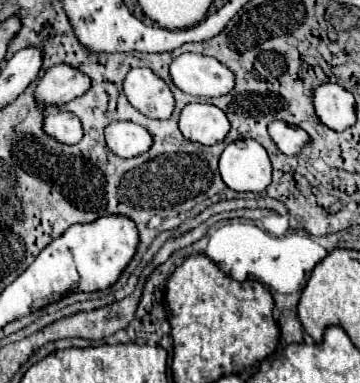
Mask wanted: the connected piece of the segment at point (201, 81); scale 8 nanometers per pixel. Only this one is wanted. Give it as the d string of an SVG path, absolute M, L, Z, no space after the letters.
M183 53L173 59L169 71L181 91L197 97L221 97L235 87L233 71L207 55Z

